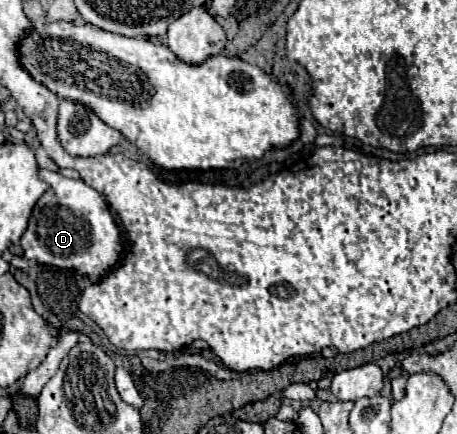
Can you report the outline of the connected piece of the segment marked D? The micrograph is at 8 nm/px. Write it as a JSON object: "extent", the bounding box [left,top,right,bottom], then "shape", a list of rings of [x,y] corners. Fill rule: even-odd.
{"extent":[21,168,123,282],"shape":[[[41,168],[39,178],[49,184],[49,190],[37,200],[29,226],[21,236],[25,258],[39,264],[73,268],[87,274],[93,282],[99,282],[115,268],[123,254],[119,228],[105,200],[83,180],[71,180],[59,172]]]}

